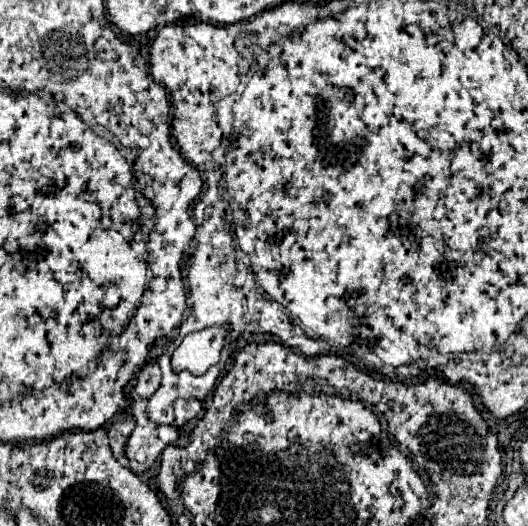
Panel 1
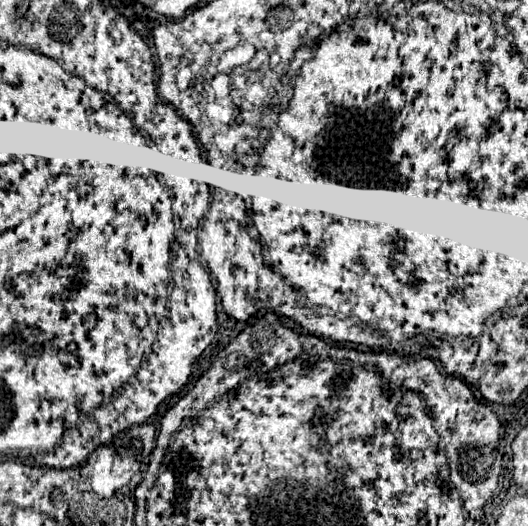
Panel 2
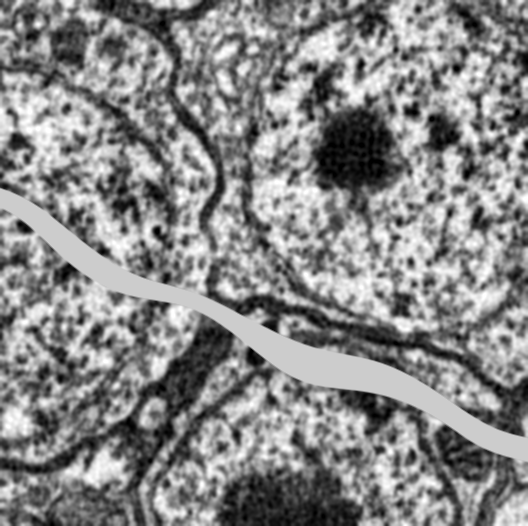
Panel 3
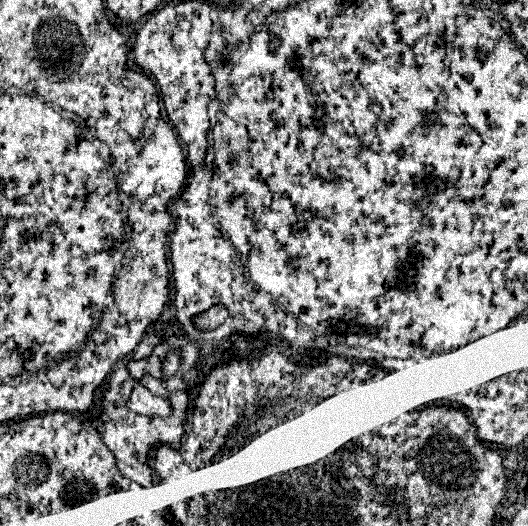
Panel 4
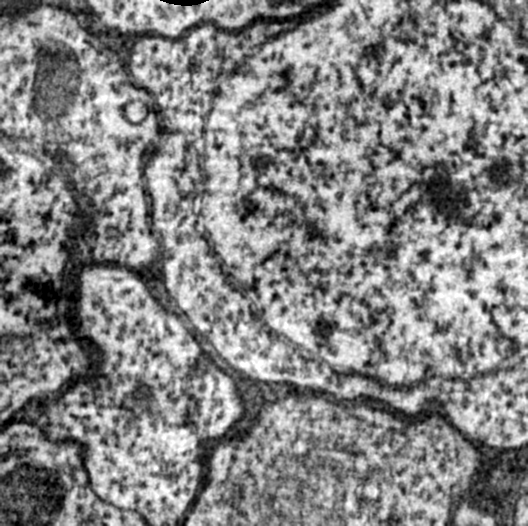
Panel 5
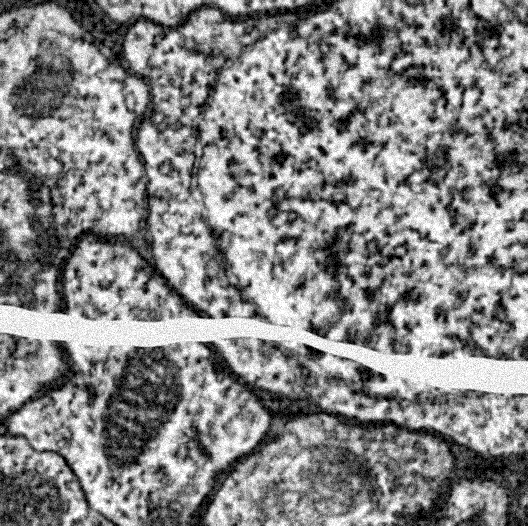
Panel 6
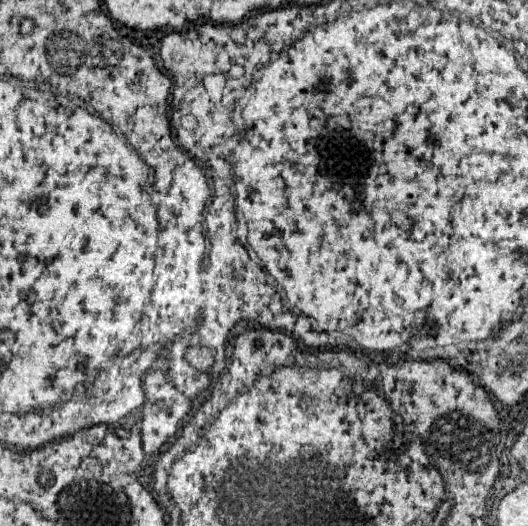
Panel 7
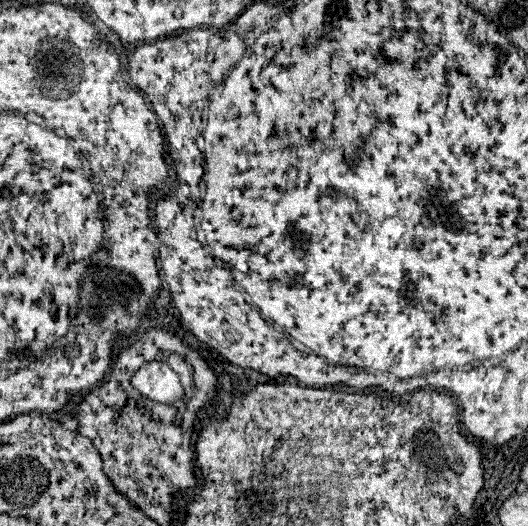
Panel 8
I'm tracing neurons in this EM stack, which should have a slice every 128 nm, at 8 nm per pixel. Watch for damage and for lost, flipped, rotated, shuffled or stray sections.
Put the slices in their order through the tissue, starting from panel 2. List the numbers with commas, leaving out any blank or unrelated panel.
2, 3, 7, 1, 4, 8, 5, 6

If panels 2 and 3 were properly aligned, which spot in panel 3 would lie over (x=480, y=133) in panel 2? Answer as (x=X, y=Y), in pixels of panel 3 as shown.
(x=492, y=135)

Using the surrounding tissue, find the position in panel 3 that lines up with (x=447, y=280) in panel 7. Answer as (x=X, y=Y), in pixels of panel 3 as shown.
(x=449, y=275)

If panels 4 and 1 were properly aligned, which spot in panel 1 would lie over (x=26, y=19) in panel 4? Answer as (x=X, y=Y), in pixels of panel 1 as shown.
(x=30, y=28)

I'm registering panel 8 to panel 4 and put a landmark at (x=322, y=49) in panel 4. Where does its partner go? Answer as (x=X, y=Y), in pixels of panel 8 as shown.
(x=319, y=52)

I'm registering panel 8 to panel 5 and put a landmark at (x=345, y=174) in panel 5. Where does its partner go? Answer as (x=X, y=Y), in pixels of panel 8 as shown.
(x=338, y=179)

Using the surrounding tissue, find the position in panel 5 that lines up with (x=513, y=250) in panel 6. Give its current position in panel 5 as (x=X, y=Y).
(x=511, y=265)

